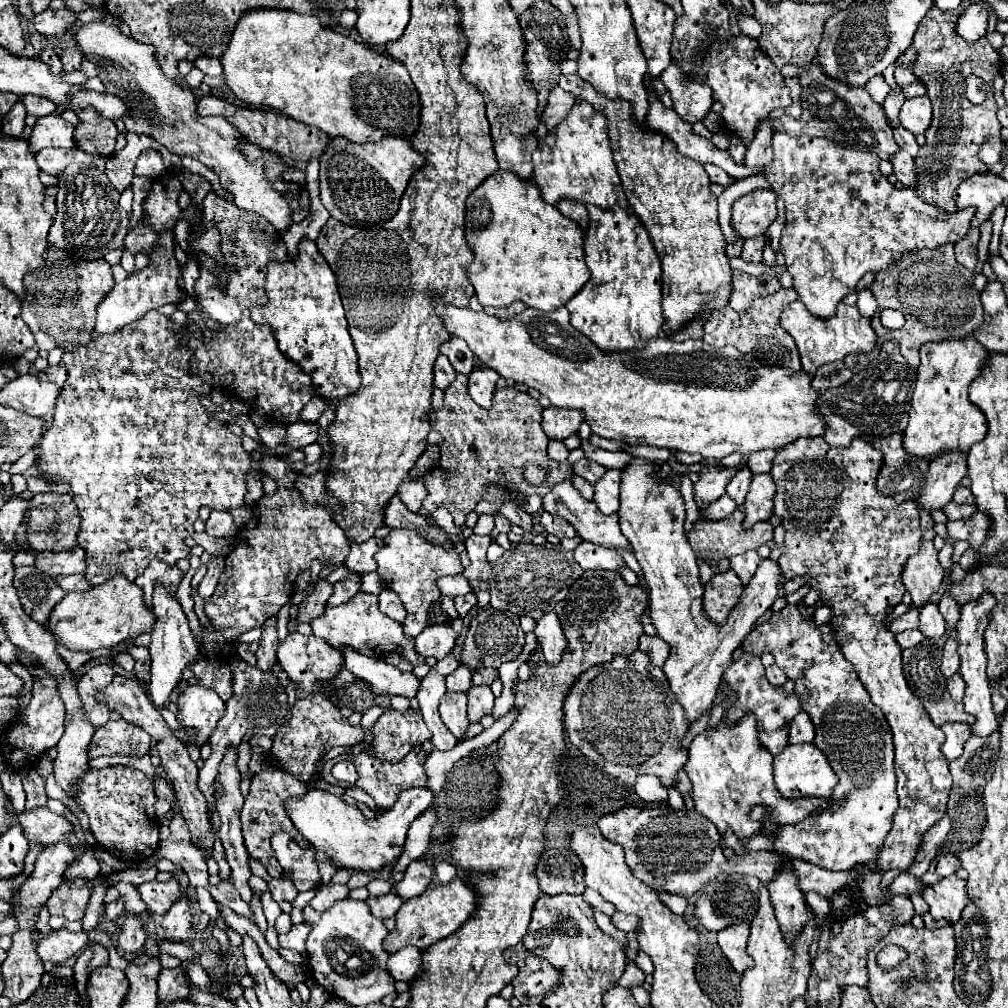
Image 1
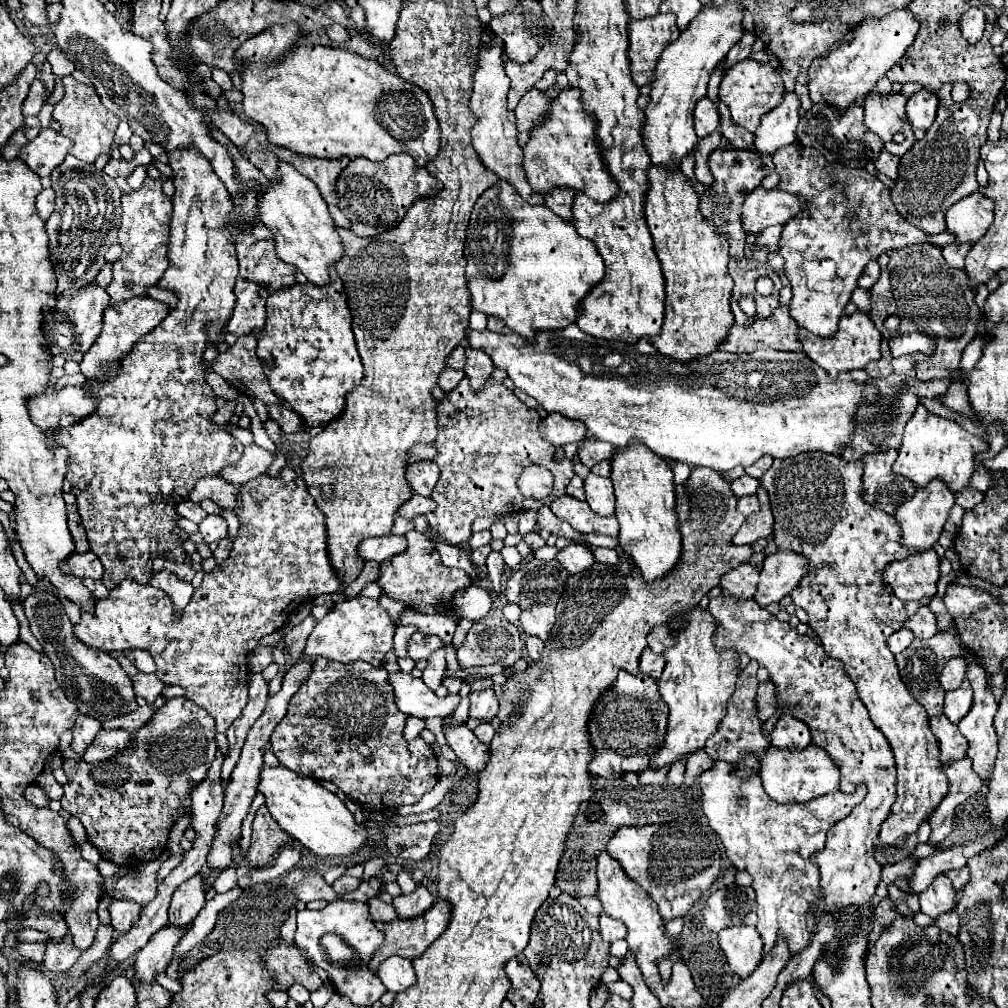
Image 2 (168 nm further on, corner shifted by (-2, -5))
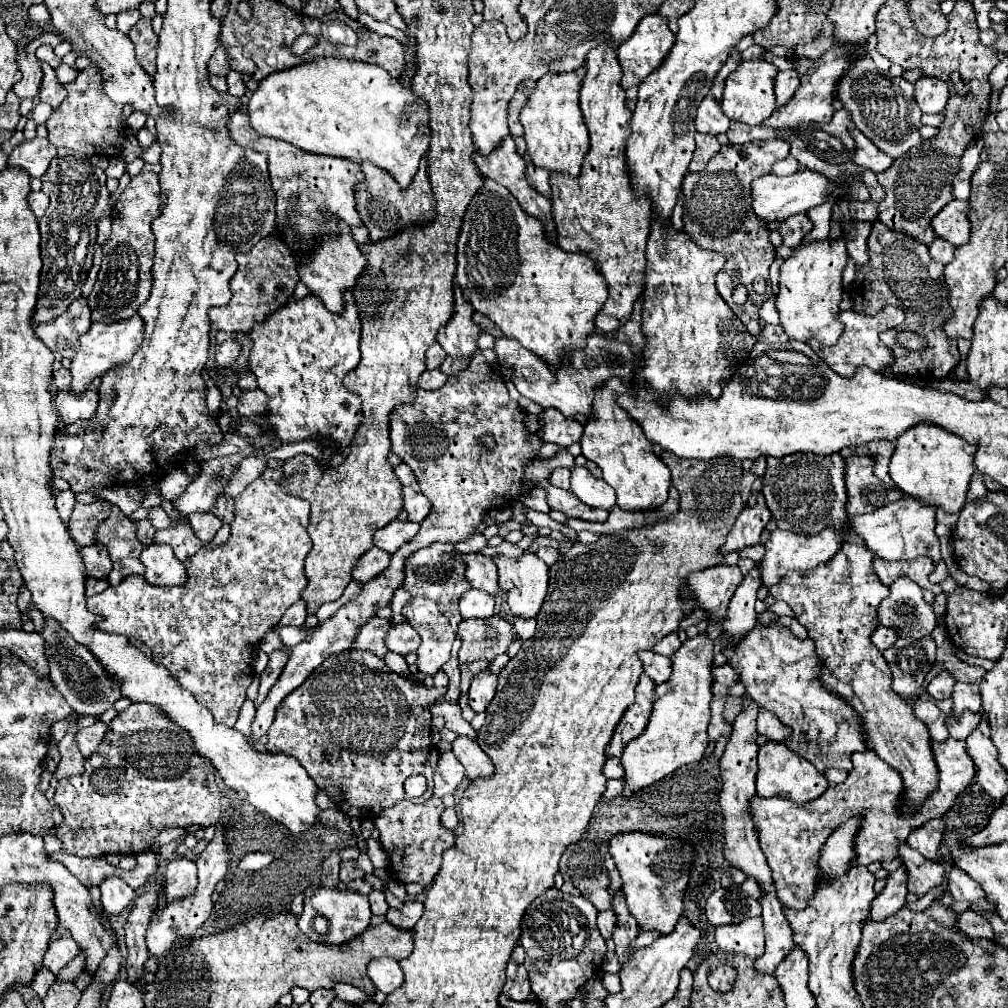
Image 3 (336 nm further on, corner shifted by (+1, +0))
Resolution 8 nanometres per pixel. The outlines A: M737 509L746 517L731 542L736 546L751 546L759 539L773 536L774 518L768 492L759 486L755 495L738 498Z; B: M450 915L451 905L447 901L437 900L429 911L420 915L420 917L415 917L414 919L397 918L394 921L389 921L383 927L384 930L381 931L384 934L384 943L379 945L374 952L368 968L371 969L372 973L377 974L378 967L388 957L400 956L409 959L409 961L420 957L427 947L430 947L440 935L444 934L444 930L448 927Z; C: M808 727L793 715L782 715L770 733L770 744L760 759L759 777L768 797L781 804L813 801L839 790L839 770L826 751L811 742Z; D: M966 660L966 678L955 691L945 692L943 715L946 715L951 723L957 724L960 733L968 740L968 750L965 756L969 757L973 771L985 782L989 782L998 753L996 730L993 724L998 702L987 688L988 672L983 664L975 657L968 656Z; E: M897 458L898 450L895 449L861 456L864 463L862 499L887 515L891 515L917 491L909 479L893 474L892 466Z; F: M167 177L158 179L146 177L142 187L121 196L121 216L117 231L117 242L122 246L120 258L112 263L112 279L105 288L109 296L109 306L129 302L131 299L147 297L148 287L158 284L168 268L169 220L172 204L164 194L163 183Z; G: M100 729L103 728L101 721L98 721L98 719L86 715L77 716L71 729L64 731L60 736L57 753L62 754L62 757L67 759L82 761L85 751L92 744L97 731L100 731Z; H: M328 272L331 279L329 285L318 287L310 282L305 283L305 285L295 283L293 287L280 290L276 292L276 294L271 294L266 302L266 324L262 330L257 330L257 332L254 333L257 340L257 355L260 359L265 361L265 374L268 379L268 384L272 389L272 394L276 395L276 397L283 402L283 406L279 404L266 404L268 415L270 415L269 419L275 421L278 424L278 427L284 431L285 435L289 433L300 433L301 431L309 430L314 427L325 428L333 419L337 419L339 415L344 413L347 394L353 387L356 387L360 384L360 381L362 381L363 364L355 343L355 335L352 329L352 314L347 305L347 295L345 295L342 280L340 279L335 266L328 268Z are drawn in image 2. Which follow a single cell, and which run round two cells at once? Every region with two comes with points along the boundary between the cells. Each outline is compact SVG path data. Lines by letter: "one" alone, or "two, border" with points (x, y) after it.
A: two, border (756, 494), (758, 509), (746, 518)
B: one
C: two, border (810, 741), (798, 750), (771, 746)
D: two, border (966, 677), (972, 689), (972, 703), (970, 709), (956, 723)
E: one
F: one
G: two, border (71, 729), (69, 746), (81, 757)
H: two, border (283, 406), (286, 405), (299, 416), (300, 424), (305, 429)

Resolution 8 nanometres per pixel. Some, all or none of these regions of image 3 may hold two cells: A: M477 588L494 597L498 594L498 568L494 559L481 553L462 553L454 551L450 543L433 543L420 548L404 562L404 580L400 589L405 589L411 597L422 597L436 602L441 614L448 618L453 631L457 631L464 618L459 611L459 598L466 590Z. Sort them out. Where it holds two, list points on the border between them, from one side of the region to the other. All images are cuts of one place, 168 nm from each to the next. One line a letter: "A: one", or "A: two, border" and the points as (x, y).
A: two, border (454, 551), (452, 556), (464, 565), (463, 575), (472, 586)

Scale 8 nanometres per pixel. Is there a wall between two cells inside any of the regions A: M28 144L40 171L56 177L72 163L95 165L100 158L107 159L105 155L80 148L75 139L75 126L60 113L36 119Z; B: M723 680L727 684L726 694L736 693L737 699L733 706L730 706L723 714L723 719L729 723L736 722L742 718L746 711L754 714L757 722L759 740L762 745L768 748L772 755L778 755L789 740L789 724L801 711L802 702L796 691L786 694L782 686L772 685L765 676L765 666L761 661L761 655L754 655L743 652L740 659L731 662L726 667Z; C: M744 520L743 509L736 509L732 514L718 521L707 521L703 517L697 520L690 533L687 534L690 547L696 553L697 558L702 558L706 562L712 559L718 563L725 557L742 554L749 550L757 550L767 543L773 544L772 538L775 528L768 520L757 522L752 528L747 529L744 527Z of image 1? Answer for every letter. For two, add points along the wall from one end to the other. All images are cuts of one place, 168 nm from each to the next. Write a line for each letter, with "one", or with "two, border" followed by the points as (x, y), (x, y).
A: two, border (77, 145), (67, 148), (47, 146), (41, 147), (34, 152)
B: one
C: one

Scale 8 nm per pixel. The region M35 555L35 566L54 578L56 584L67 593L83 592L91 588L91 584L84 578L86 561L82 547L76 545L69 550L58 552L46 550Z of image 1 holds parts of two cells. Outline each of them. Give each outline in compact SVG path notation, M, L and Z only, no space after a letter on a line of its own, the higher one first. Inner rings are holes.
M74 546L58 552L46 550L35 553L35 566L51 578L68 575L84 575L86 561L84 549Z
M68 575L54 577L56 584L67 593L70 591L83 592L91 588L91 584L86 581L84 575Z

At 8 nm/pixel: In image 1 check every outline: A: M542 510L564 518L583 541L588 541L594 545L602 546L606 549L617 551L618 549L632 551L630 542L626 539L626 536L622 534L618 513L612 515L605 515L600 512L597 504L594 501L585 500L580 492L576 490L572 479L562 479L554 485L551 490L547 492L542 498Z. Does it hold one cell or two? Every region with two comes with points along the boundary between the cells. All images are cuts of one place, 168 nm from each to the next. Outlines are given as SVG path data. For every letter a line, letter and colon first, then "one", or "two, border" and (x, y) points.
A: one

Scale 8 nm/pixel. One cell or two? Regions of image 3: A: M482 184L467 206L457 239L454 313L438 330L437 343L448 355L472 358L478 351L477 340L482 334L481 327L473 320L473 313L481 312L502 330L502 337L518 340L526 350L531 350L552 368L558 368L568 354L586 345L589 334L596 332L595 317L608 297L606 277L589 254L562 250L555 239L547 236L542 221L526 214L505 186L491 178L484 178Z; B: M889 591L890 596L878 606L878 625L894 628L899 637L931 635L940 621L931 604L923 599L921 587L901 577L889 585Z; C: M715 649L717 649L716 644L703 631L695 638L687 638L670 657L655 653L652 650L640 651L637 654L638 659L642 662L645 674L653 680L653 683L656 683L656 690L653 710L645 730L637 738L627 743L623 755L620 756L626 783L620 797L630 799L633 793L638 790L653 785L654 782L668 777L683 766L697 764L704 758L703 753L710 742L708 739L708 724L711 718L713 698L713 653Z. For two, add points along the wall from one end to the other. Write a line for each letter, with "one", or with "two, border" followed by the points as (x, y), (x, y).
A: two, border (455, 283), (463, 297), (475, 310)
B: one
C: two, border (670, 657), (670, 675), (666, 681), (656, 685)

